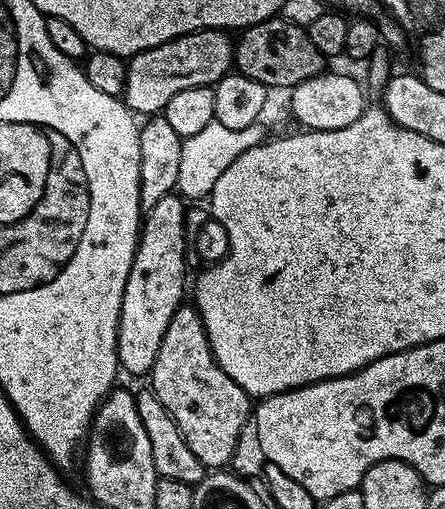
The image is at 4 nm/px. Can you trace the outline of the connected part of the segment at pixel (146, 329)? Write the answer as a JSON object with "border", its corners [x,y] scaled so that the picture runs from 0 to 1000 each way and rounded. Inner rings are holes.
{"border":[[[398,377],[369,383],[369,391],[342,399],[342,407],[326,413],[324,424],[315,436],[310,454],[310,483],[306,485],[306,501],[297,509],[297,532],[288,532],[288,556],[279,564],[279,595],[270,603],[270,635],[265,637],[265,713],[276,727],[283,725],[292,733],[319,733],[319,737],[335,735],[337,723],[351,713],[351,690],[360,690],[360,674],[369,666],[369,650],[378,650],[378,633],[387,629],[387,619],[396,619],[400,601],[411,597],[413,583],[409,574],[420,574],[422,552],[418,560],[418,487],[422,475],[418,472],[418,415],[422,403],[416,393]]]}

